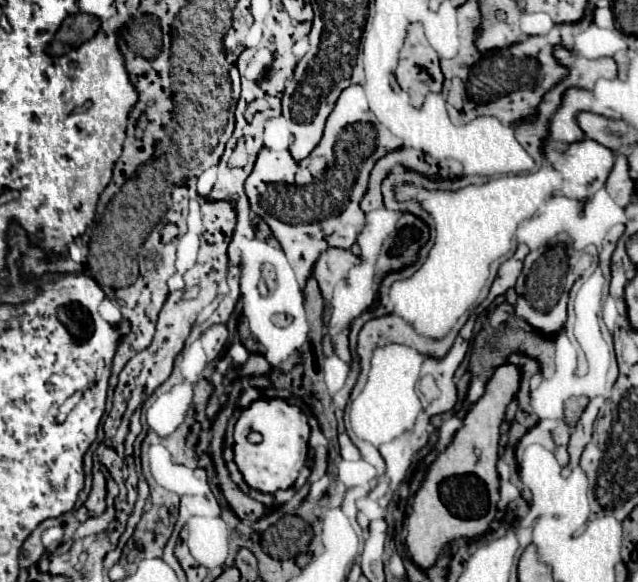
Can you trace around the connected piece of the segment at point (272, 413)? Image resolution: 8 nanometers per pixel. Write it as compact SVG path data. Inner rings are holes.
M260 398L250 408L242 410L234 426L234 462L238 464L238 470L242 472L244 482L250 488L258 492L274 494L278 490L286 490L294 486L298 472L306 464L308 438L310 438L310 426L298 406L290 406L280 398L272 398L272 400ZM252 430L264 436L260 444L248 442L248 434Z

